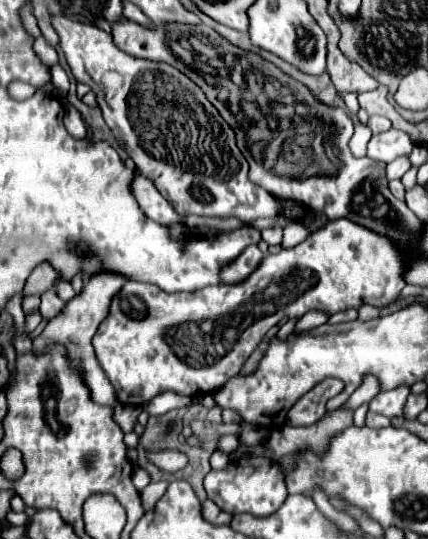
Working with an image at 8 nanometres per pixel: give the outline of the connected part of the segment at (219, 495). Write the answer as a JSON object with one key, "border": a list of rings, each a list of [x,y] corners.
{"border":[[[238,457],[232,459],[226,469],[210,471],[204,477],[204,489],[208,493],[208,499],[212,499],[220,509],[234,515],[252,513],[264,517],[278,511],[286,499],[282,467],[270,459],[258,459],[258,457]]]}

